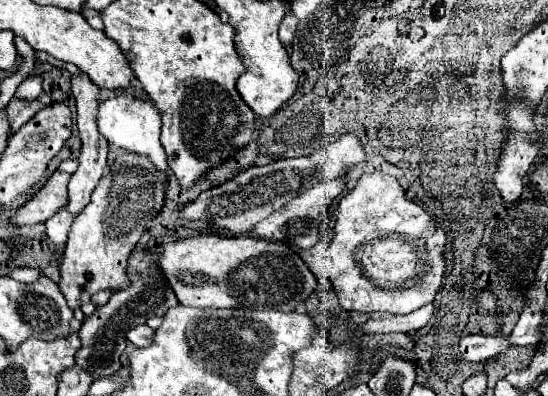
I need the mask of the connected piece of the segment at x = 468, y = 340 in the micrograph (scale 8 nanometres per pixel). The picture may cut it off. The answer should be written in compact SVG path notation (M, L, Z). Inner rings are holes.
M466 335L460 339L460 353L464 361L488 361L510 347L508 339L502 337L484 337L484 335Z

